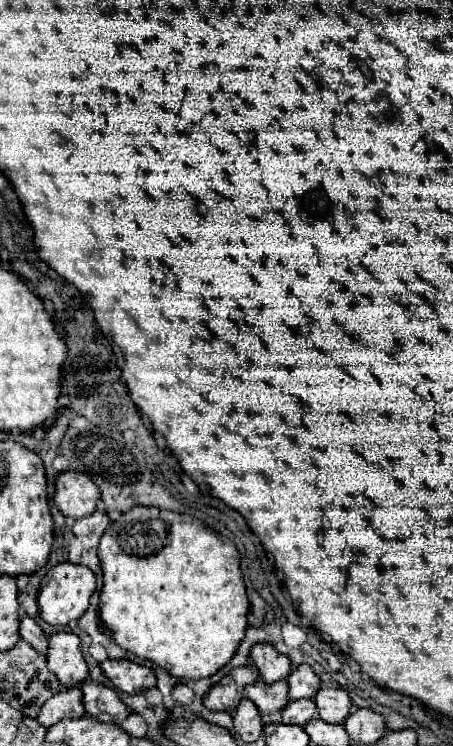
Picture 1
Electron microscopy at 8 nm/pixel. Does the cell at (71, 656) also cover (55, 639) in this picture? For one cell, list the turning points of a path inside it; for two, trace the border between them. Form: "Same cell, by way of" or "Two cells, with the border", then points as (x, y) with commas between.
Same cell, by way of (72, 648)

